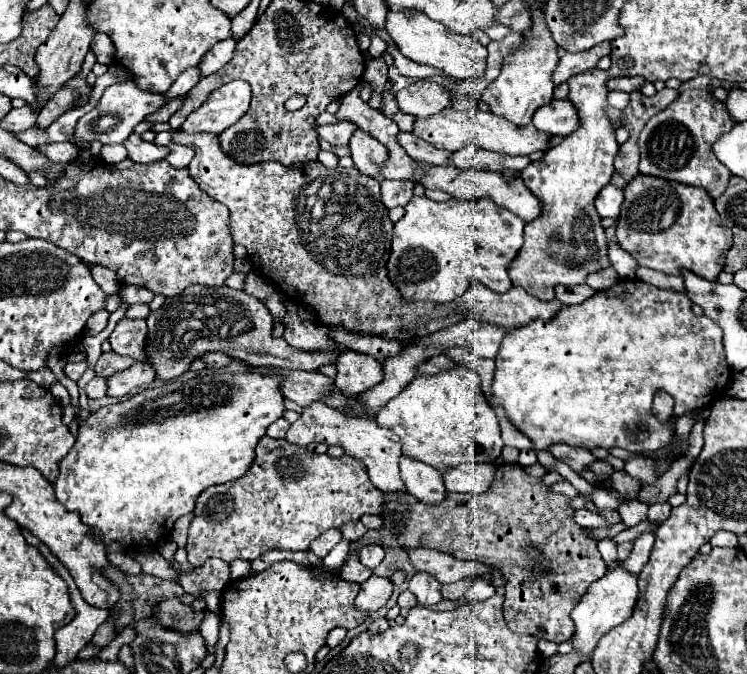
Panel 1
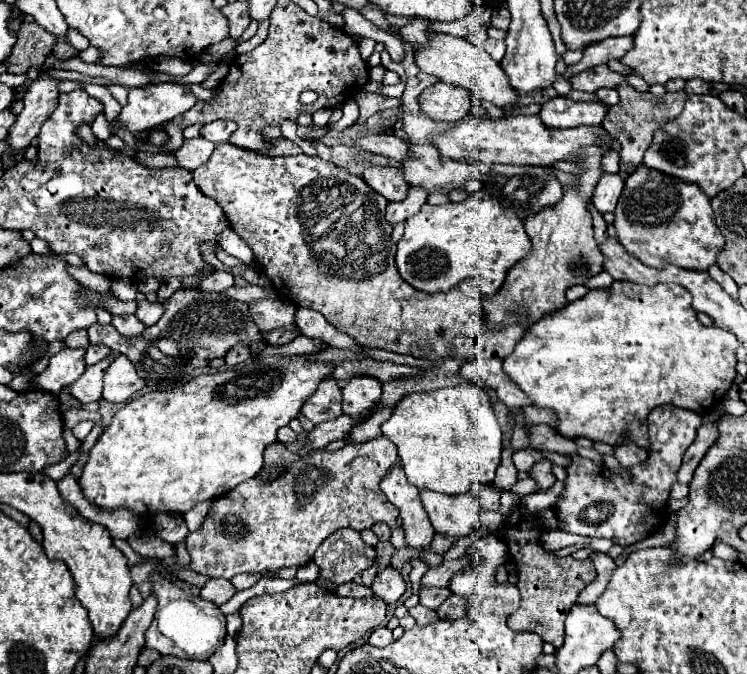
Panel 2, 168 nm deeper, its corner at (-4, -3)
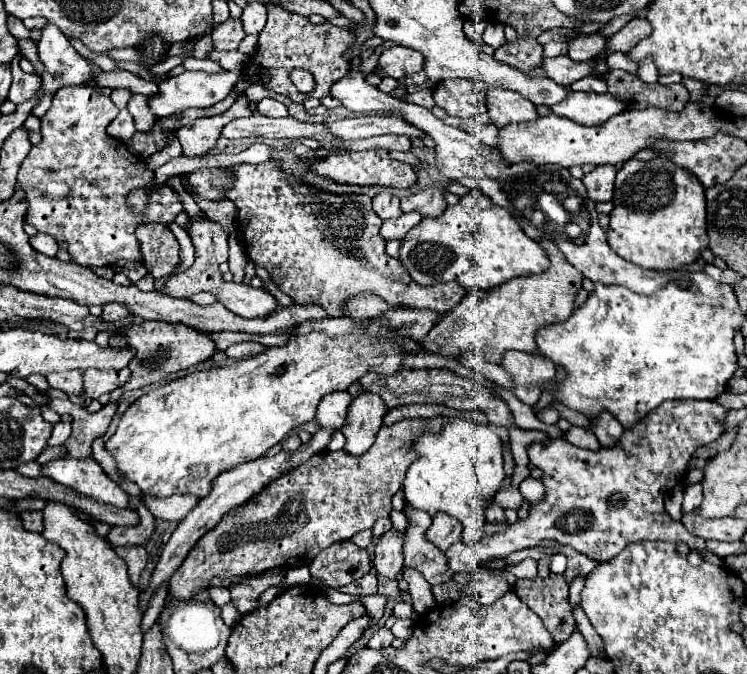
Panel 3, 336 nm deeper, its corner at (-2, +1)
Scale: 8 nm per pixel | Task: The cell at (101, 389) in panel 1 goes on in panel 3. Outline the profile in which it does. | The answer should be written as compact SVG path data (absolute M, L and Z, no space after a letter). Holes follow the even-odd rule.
M66 370L54 372L46 376L50 388L58 388L68 396L82 396L82 370Z

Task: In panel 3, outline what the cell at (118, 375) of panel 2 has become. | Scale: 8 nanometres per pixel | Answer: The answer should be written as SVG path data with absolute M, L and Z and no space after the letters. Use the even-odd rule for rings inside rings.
M122 368L122 370L86 370L84 372L84 392L90 398L100 398L102 394L114 392L116 388L124 386L126 380L130 378L130 370Z

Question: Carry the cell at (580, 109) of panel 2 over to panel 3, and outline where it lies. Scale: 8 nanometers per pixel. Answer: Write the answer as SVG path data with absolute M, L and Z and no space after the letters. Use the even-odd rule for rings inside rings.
M570 92L566 100L552 106L552 112L556 116L564 116L564 118L570 118L570 120L586 124L586 126L602 124L610 116L620 114L622 110L624 110L624 104L610 92L606 92L606 94Z

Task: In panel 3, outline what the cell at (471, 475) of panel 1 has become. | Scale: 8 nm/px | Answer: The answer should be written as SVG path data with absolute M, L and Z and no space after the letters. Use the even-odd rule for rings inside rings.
M492 502L492 504L488 506L488 510L486 510L486 520L488 520L490 524L508 524L508 520L506 520L506 516L504 516L504 510L502 510L496 502Z

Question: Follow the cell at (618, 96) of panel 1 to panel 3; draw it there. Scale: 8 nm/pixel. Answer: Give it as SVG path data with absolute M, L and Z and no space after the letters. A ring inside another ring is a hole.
M586 76L586 80L576 80L574 84L570 84L570 90L574 90L574 92L582 90L582 92L598 92L598 94L602 94L602 92L606 92L608 88L606 88L606 82L604 82L604 80Z

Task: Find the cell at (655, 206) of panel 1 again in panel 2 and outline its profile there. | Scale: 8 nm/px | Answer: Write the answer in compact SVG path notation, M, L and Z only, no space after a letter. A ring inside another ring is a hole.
M644 164L628 176L614 216L618 242L630 256L652 268L674 264L706 272L716 264L716 256L724 248L724 236L716 230L710 198L696 184L686 184Z

